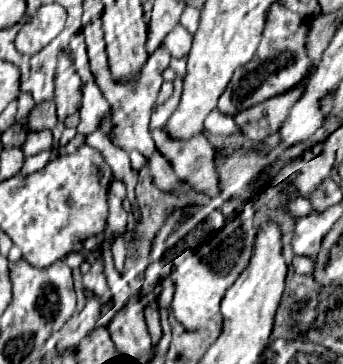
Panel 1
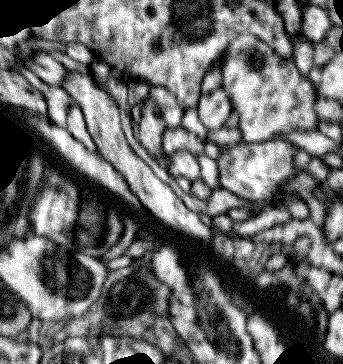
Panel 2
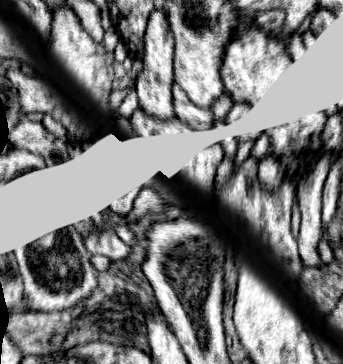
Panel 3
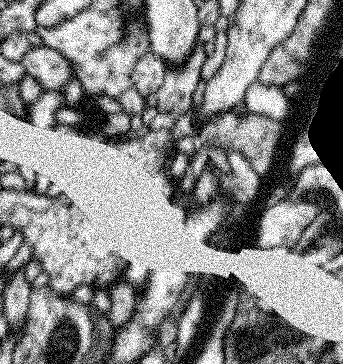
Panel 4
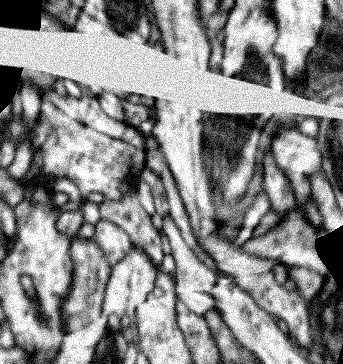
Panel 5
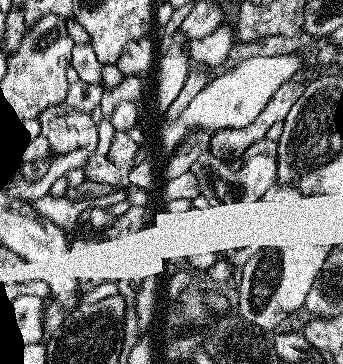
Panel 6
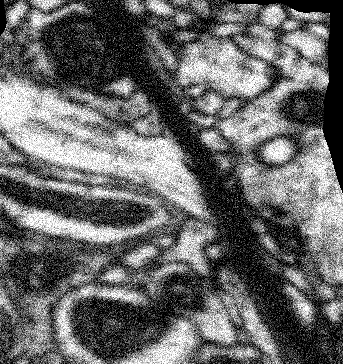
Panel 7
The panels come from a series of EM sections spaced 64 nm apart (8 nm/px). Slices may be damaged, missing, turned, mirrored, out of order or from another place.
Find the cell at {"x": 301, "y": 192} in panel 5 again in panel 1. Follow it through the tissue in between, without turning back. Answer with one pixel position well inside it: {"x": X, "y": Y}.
{"x": 309, "y": 230}

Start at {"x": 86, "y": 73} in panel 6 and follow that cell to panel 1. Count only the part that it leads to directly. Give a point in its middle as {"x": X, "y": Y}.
{"x": 43, "y": 117}

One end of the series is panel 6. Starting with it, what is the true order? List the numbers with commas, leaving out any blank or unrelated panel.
6, 2, 7, 3, 5, 4, 1

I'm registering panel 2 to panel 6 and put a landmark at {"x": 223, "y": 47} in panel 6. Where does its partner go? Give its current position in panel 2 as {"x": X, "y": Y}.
{"x": 51, "y": 102}

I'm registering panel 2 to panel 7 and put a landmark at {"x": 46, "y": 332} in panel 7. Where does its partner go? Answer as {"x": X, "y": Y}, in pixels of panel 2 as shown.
{"x": 61, "y": 324}

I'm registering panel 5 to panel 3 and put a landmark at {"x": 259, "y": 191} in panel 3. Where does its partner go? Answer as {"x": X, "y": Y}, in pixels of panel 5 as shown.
{"x": 73, "y": 181}

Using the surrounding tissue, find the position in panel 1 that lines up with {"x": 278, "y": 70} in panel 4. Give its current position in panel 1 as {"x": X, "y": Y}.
{"x": 237, "y": 95}

